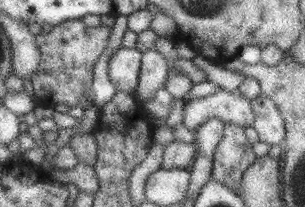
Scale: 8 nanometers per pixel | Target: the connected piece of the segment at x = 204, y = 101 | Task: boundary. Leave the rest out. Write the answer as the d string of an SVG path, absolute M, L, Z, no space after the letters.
M220 89L212 95L208 95L208 97L189 101L185 103L185 110L183 112L183 120L181 123L194 135L199 127L213 117L221 119L224 123L232 123L232 125L238 125L240 127L254 127L255 122L252 101L247 100L244 97L244 93L243 98L240 97L237 89L234 91Z

